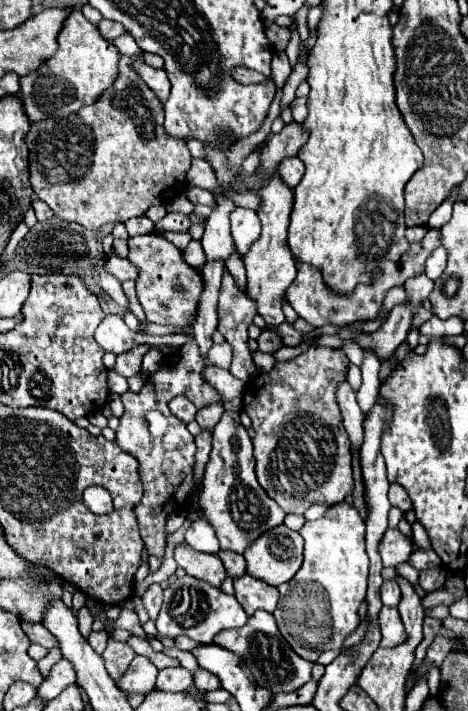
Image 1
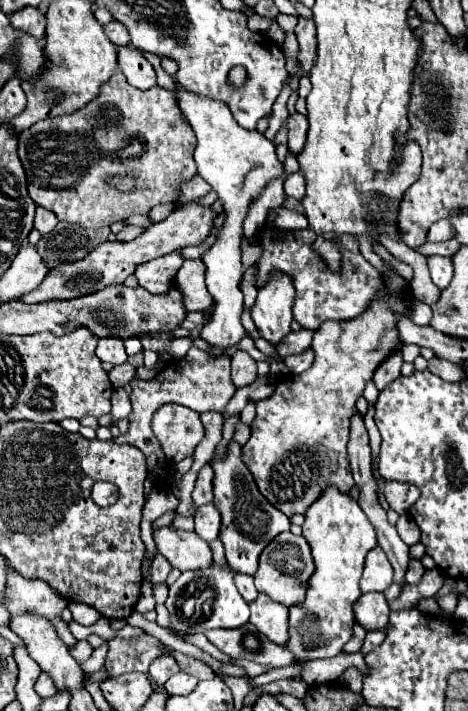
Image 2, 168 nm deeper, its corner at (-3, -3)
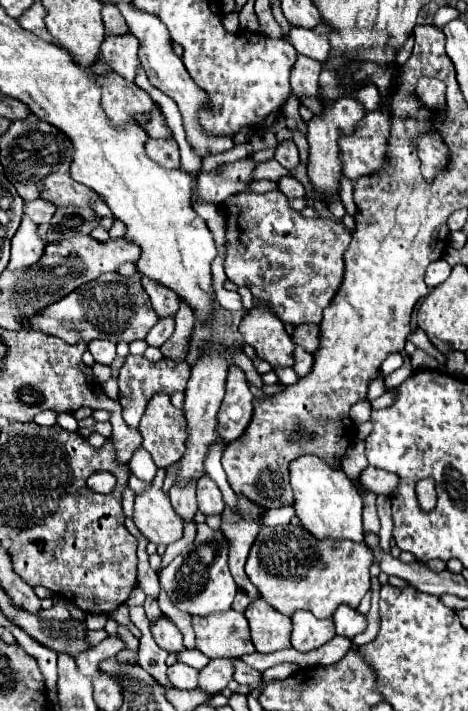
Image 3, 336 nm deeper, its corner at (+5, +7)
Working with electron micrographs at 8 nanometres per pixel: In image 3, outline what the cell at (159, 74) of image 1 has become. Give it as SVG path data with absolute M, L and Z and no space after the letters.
M122 34L122 36L106 36L100 48L100 56L110 64L114 72L118 72L124 80L134 82L138 76L138 40L134 34Z

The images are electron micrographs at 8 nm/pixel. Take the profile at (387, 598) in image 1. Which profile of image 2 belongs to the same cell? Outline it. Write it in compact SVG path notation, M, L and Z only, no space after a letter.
M368 592L354 606L354 622L368 630L384 630L388 624L388 602L380 592Z

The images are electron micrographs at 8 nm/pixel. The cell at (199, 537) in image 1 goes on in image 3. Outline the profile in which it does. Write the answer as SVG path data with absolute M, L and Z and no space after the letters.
M202 476L198 480L198 510L206 516L222 514L222 510L224 510L222 494L220 494L216 482L210 480L208 476Z

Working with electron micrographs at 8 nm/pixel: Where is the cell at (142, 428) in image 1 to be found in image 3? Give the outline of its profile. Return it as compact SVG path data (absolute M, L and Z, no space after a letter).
M128 354L124 366L120 368L118 380L120 380L120 404L122 404L124 422L130 428L138 428L140 418L144 414L144 406L148 404L148 396L152 398L158 392L174 394L186 390L186 384L190 380L190 364L186 360L170 360L170 358L162 358L158 364L152 364L144 356Z

